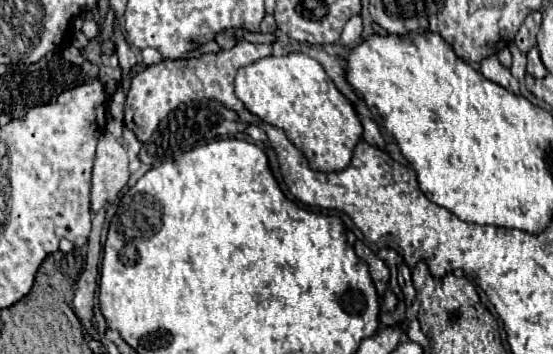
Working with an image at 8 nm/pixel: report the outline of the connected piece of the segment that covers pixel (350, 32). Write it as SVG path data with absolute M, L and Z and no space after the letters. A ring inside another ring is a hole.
M353 16L347 24L345 24L345 28L343 28L343 34L341 34L341 38L339 38L339 44L343 44L343 46L349 46L349 44L355 44L357 40L359 40L359 36L361 36L361 16Z

